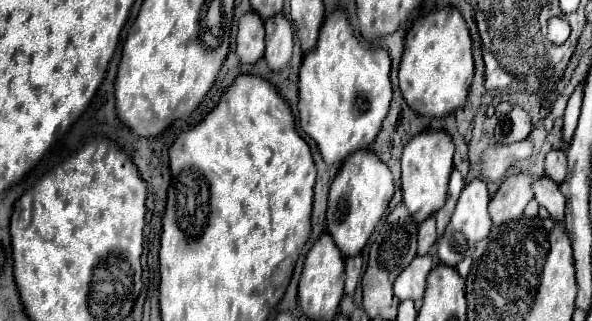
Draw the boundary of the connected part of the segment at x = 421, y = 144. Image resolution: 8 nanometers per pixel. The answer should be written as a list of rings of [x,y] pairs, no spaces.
[[[423,131],[405,145],[401,157],[403,203],[415,223],[423,223],[431,213],[439,211],[445,203],[449,175],[453,171],[453,153],[455,145],[445,131]]]

